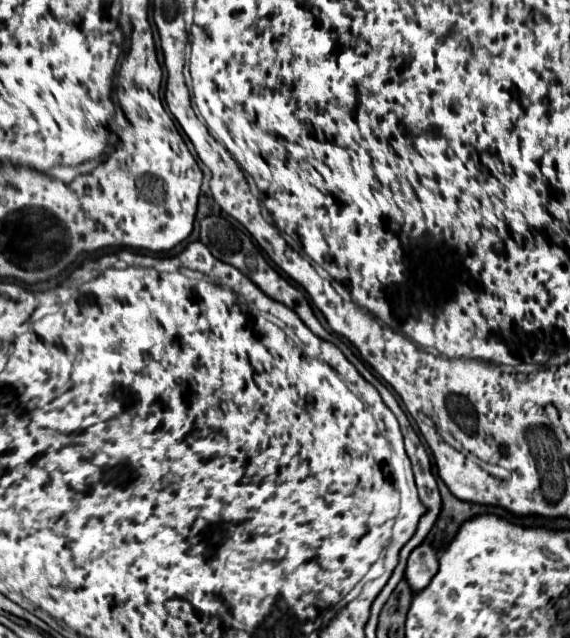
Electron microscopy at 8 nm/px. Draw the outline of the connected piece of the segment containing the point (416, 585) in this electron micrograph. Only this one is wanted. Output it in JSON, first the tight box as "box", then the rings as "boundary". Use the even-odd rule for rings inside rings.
{"box":[406,545,438,593],"boundary":[[[422,545],[414,549],[406,567],[406,581],[412,593],[418,593],[430,585],[430,579],[438,573],[438,559],[432,545]]]}

